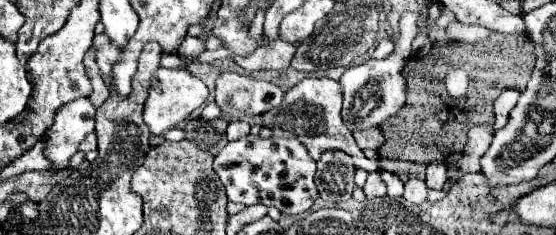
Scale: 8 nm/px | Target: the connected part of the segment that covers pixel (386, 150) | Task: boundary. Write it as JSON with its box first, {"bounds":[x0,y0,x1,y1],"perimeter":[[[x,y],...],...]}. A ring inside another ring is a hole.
{"bounds":[378,32,534,162],"perimeter":[[[493,32],[490,38],[476,44],[464,42],[448,42],[444,46],[432,46],[426,56],[412,56],[404,66],[404,78],[408,82],[408,98],[400,112],[384,120],[380,126],[384,134],[384,144],[378,148],[382,158],[398,158],[398,160],[414,160],[414,162],[430,162],[432,146],[452,154],[462,150],[466,144],[466,134],[476,124],[486,124],[494,120],[492,102],[498,98],[502,90],[520,88],[520,82],[526,82],[524,74],[534,68],[534,44],[524,34],[501,34]]]}

